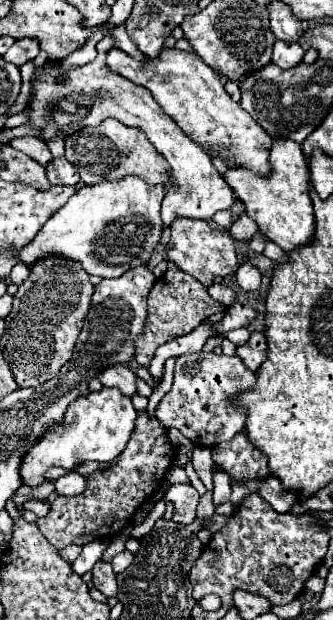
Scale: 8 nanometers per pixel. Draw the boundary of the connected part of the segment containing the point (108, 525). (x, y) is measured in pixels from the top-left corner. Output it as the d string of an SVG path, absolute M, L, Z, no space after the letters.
M140 413L136 429L118 463L106 471L88 475L88 489L84 493L76 497L56 497L48 515L36 521L38 529L56 549L64 549L66 545L86 545L94 539L108 539L108 535L120 533L130 525L134 511L144 503L144 499L164 481L174 455L176 451L166 437L166 429L156 419Z

